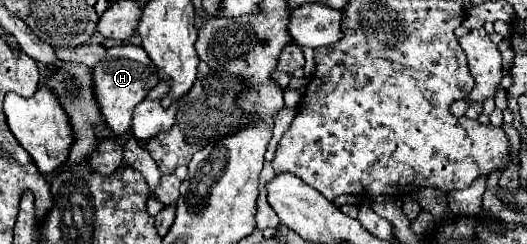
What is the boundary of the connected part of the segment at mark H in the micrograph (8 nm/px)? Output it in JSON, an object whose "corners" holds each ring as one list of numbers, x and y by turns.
{"corners":[[125,43,107,49,105,57,91,67,93,95,97,97,97,105,101,115,105,117,105,125,113,129,117,135,125,135,131,125,133,109,145,99,145,95,159,83,157,69,153,69,153,61,139,45]]}

